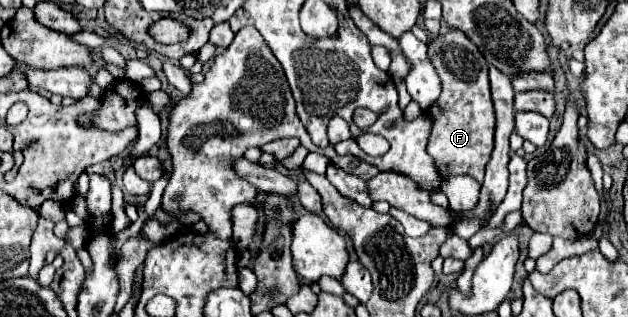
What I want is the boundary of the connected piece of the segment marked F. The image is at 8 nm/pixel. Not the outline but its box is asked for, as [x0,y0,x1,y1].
[426,30,496,182]

